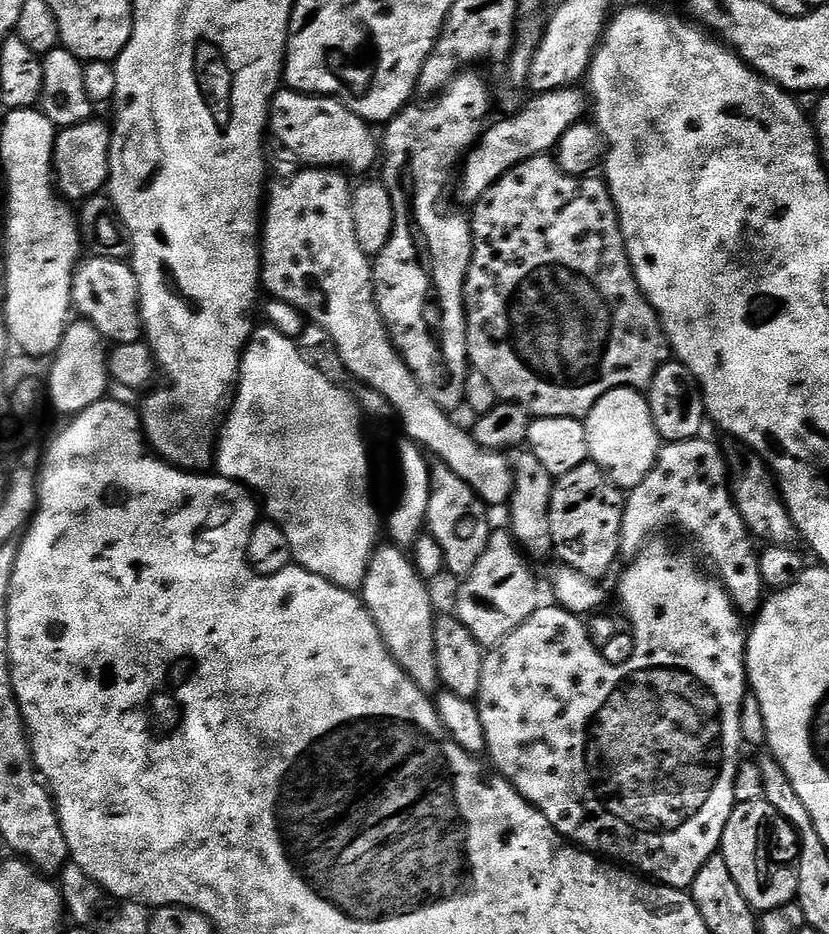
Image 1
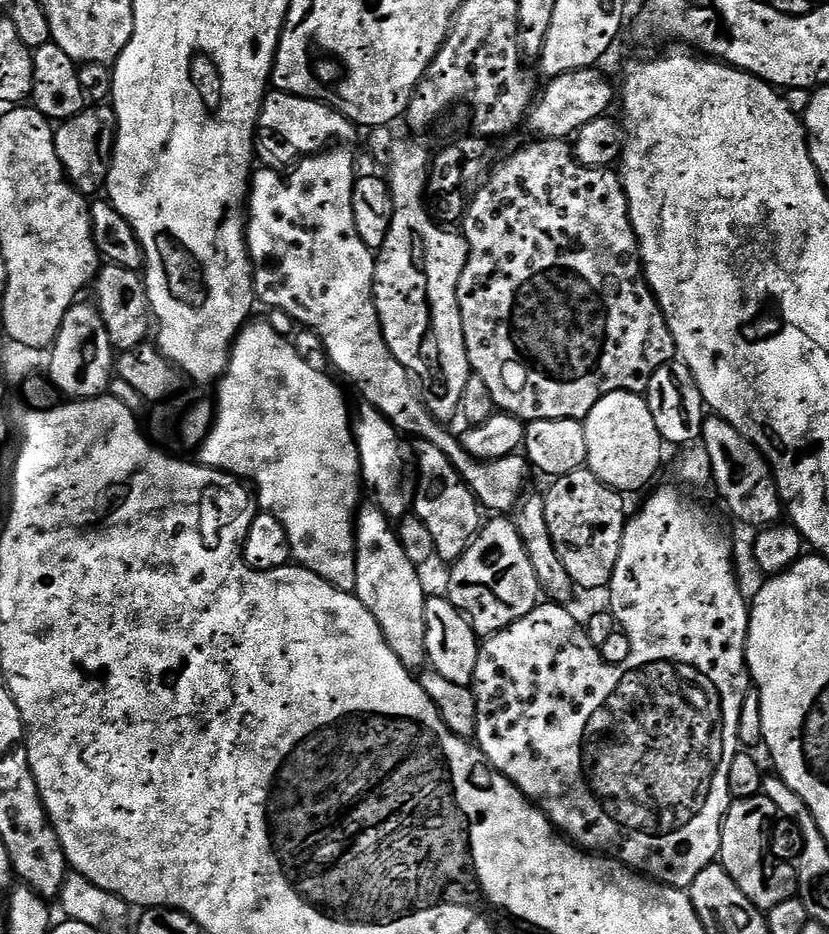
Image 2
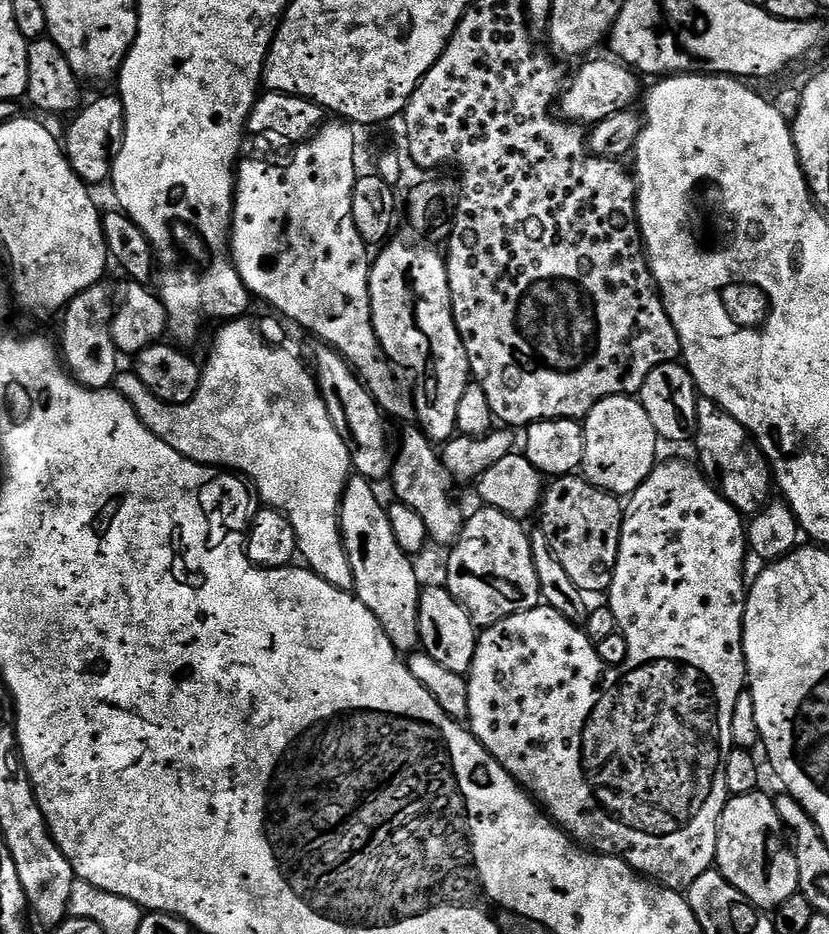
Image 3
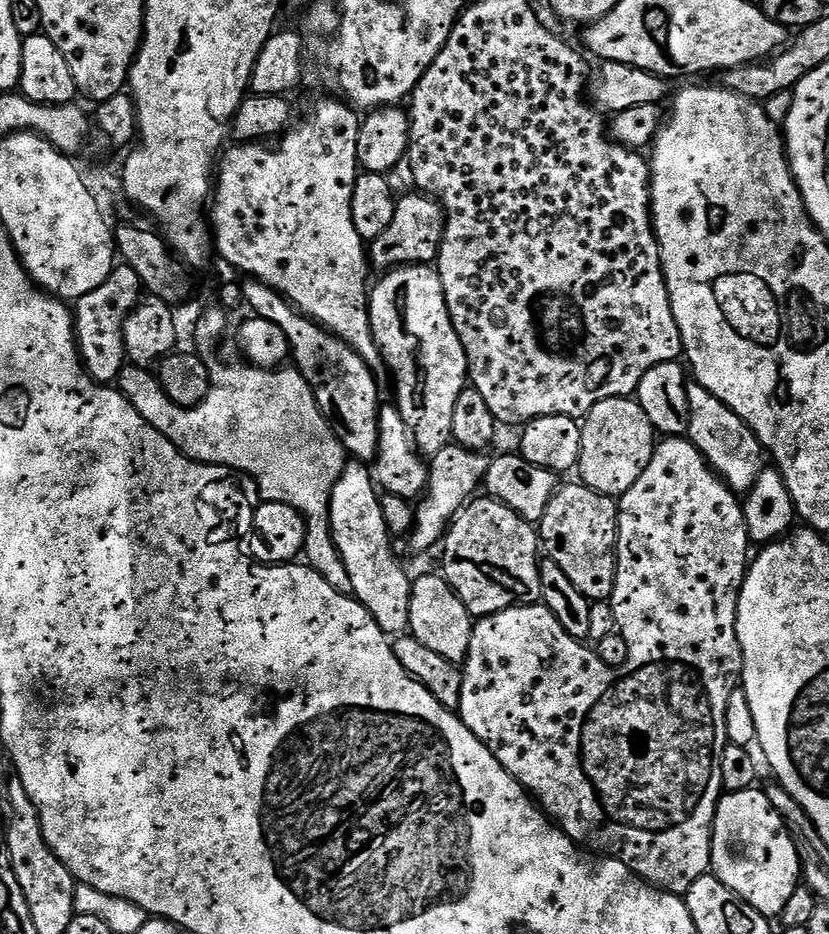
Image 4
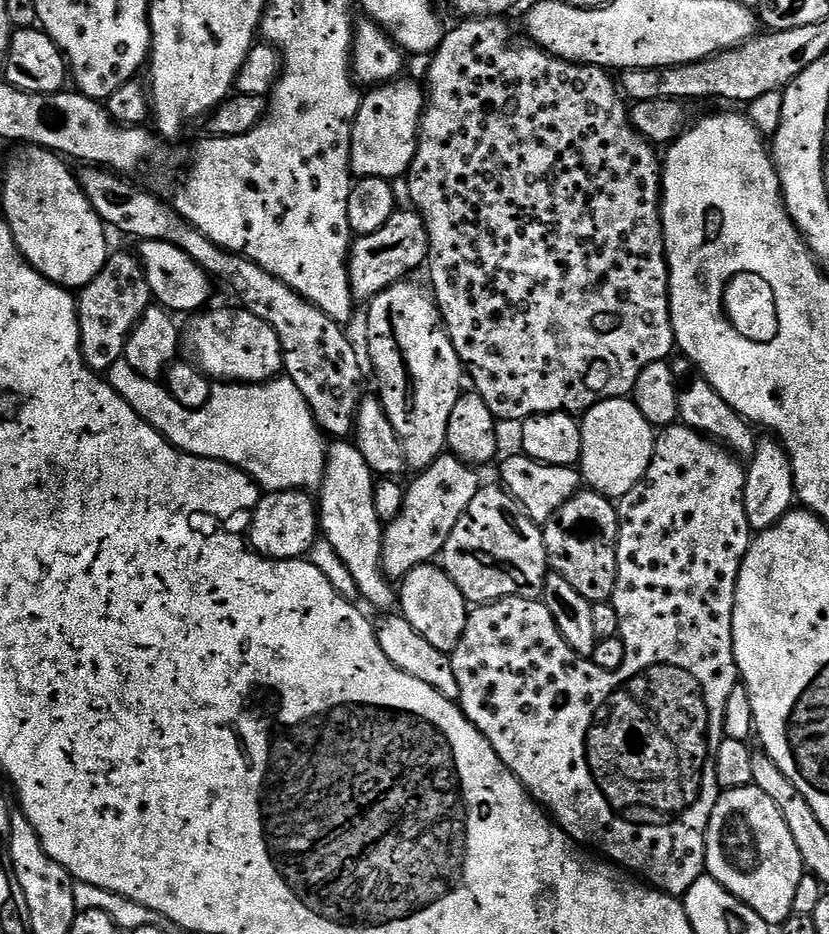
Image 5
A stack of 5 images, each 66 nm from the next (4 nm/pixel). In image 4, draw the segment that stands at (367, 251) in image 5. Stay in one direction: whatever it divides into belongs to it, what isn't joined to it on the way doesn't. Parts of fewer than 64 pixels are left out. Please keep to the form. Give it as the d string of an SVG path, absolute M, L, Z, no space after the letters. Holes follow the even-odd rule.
M419 191L409 196L401 195L396 201L394 222L382 230L382 234L370 244L370 264L373 269L391 270L410 264L431 265L440 254L444 237L444 208L440 201Z

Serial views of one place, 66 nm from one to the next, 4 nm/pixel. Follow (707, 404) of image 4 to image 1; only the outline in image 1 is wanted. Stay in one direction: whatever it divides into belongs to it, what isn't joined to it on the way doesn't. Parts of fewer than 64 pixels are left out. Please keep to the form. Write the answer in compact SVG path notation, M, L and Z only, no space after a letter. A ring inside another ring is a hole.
M728 442L722 448L724 466L727 469L728 482L732 489L732 500L736 503L738 514L757 541L778 548L793 547L800 540L800 531L790 518L784 499L780 496L779 487L768 467L755 452L739 442Z

